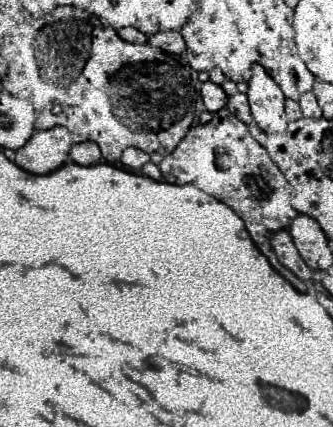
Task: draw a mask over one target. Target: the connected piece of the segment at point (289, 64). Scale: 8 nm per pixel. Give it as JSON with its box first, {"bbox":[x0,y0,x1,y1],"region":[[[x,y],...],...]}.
{"bbox":[275,55,315,101],"region":[[[297,55],[289,57],[281,63],[279,73],[275,75],[275,83],[281,87],[283,95],[293,101],[299,101],[299,97],[303,93],[309,93],[315,87],[313,75],[305,69],[303,61]]]}

